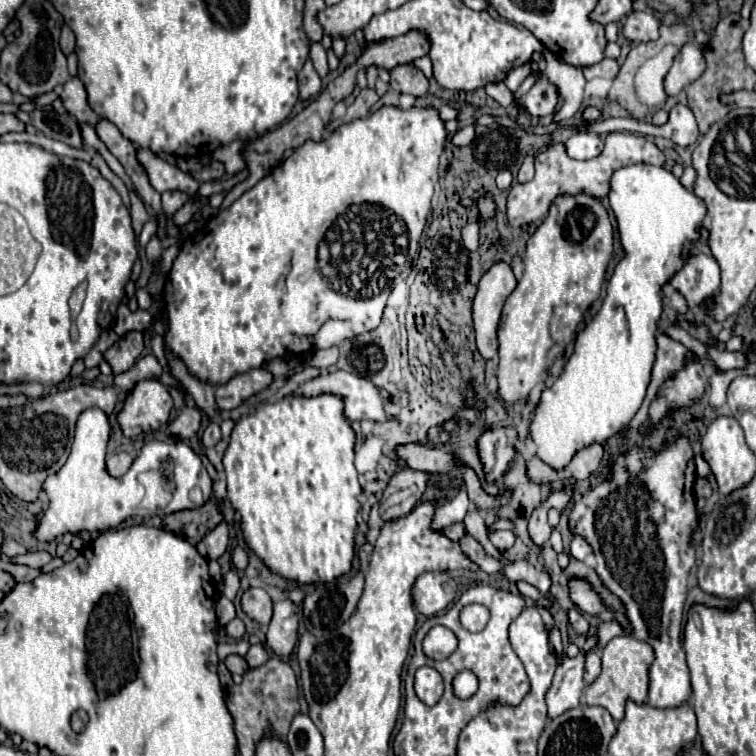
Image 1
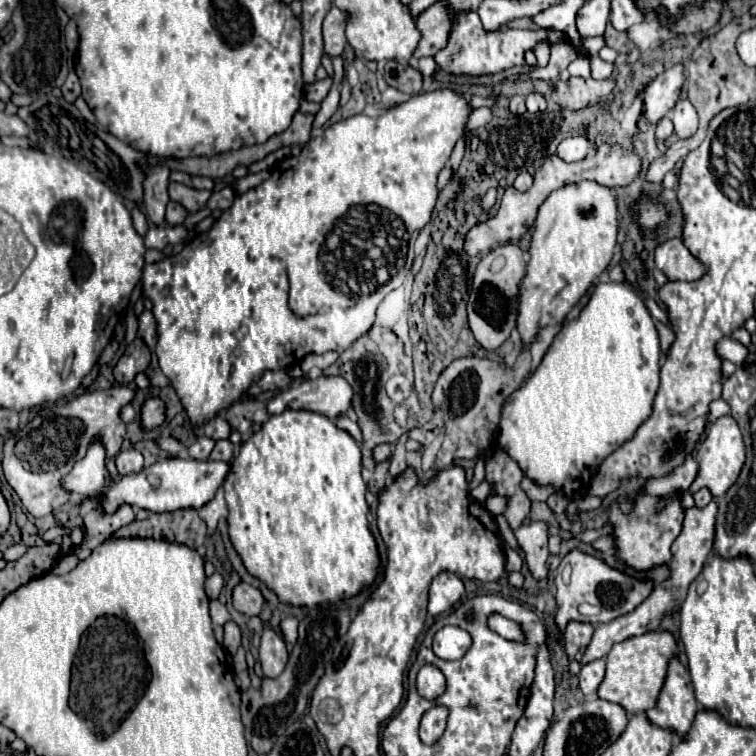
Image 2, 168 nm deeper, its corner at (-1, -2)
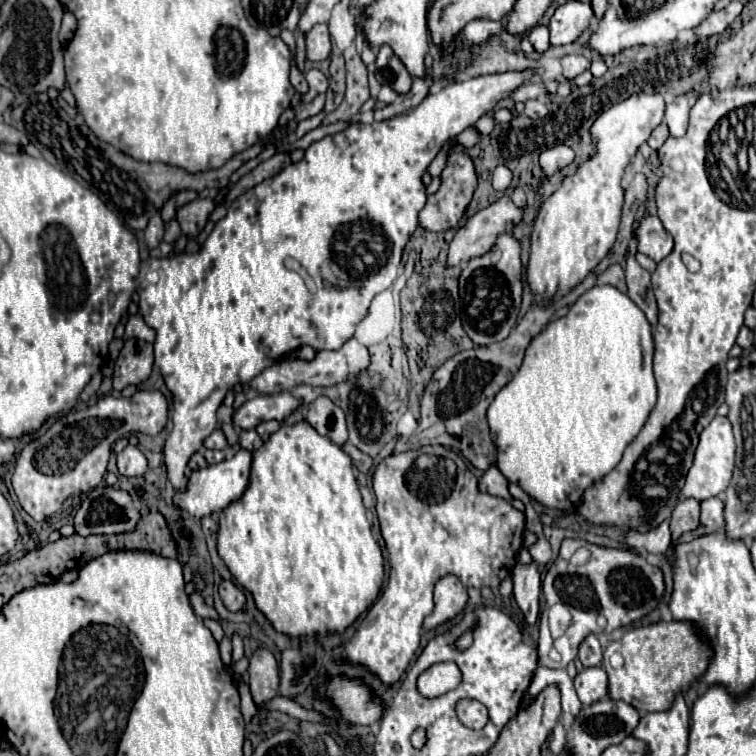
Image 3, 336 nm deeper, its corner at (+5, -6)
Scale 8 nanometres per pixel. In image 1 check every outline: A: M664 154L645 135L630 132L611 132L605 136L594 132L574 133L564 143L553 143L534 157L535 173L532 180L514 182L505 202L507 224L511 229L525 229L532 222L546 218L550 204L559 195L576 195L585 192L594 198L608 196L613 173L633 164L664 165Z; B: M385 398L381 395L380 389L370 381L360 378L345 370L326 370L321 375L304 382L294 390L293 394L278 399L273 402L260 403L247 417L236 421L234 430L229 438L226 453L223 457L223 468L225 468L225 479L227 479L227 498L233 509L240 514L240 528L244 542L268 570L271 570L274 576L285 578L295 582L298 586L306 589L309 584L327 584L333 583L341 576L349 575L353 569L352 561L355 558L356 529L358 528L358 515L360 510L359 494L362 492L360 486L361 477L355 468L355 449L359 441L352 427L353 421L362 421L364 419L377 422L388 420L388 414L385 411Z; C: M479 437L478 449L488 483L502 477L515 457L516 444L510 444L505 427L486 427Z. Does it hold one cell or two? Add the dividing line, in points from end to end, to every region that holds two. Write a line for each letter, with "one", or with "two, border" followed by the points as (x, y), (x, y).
A: two, border (603, 136), (601, 150), (589, 159), (570, 157), (565, 153), (564, 143)
B: two, border (292, 394), (314, 396), (322, 393), (333, 393), (342, 400), (343, 414), (351, 422)
C: one

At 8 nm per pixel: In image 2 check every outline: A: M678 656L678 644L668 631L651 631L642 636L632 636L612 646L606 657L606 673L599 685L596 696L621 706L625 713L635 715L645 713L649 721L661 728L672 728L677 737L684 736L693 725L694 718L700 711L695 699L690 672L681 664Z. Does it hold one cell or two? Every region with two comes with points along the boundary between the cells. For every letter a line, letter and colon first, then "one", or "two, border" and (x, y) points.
A: two, border (676, 656), (673, 656), (668, 661), (665, 677), (658, 691), (656, 701), (645, 713)

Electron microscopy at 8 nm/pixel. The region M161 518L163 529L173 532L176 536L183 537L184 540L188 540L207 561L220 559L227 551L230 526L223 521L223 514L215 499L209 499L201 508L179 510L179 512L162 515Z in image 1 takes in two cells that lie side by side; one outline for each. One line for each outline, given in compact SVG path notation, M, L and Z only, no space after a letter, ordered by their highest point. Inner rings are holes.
M213 498L205 502L201 508L179 510L179 512L162 515L161 518L163 529L183 537L194 547L213 528L223 522L223 514Z
M225 521L220 522L216 528L213 528L203 540L195 546L198 553L207 561L220 559L227 551L229 546L230 526Z

